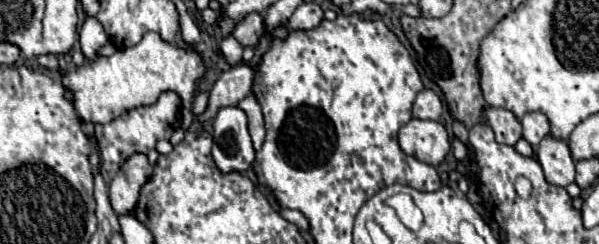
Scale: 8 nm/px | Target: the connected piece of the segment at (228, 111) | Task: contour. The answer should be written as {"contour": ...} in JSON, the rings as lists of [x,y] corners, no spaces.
{"contour":[[[238,106],[220,108],[212,120],[212,156],[222,172],[246,172],[254,160],[246,112]]]}

